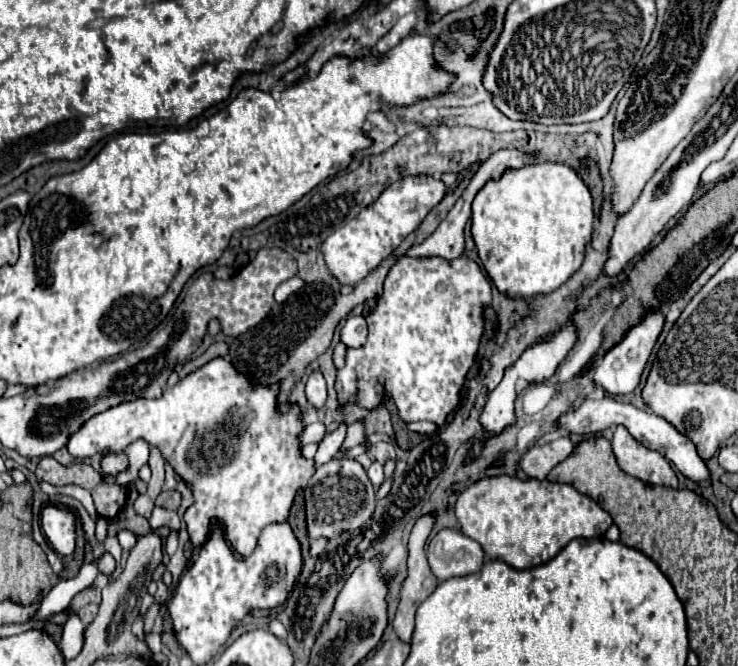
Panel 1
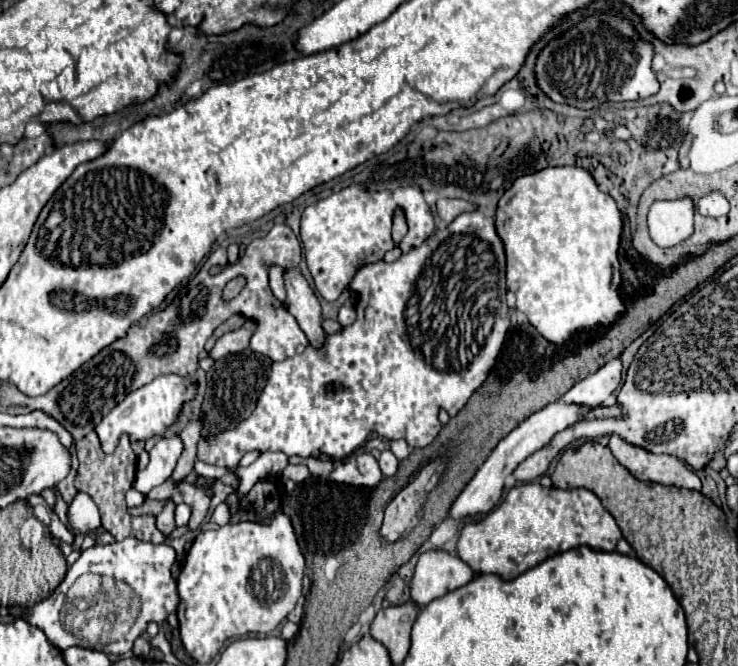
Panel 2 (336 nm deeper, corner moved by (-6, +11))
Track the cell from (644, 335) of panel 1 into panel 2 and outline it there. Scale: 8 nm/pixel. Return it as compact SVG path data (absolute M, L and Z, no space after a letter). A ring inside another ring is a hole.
M615 358L615 360L607 362L603 368L599 368L595 374L577 382L563 396L563 402L565 404L577 404L583 408L599 406L599 404L611 400L619 382L621 382L621 360Z

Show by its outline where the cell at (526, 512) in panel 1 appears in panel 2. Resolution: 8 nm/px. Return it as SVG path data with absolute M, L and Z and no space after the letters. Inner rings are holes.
M529 482L511 488L505 500L481 522L463 526L457 556L477 574L497 574L503 580L513 580L543 560L571 548L589 546L591 550L613 552L619 538L619 526L591 490L543 488L539 482Z

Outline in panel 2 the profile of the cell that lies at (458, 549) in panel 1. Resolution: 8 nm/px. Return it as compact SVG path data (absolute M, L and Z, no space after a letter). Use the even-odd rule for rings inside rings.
M443 550L423 552L411 578L411 600L423 608L431 600L461 588L473 578L473 570L455 554Z

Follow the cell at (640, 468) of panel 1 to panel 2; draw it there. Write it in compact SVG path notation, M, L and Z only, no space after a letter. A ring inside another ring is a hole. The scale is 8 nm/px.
M611 436L609 450L637 480L657 482L665 486L677 486L687 490L701 490L701 480L679 458L667 454L649 454L647 450L633 446L619 436Z

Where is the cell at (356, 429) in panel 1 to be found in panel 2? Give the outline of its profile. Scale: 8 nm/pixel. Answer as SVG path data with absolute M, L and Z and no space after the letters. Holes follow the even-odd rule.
M291 456L289 458L289 464L305 464L309 468L309 474L311 476L317 476L317 478L327 478L333 470L333 462L321 462L321 460L315 460L315 458L299 458L299 456Z

